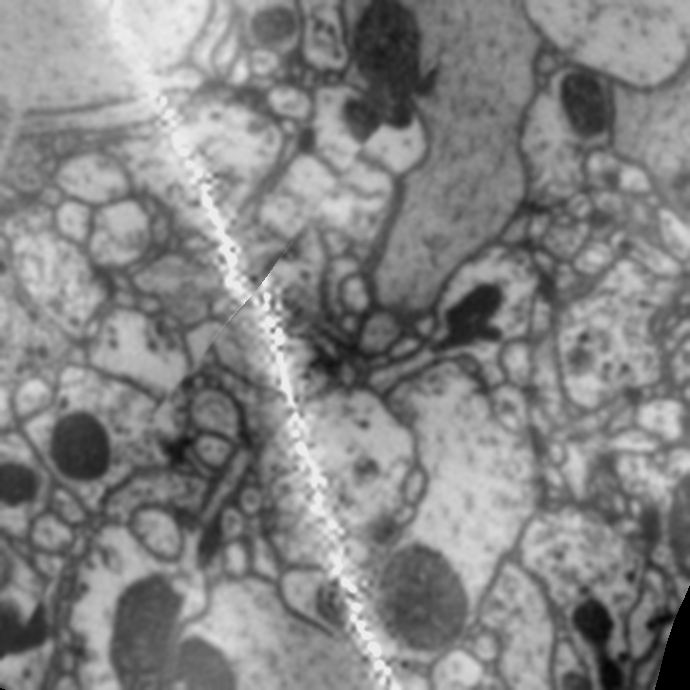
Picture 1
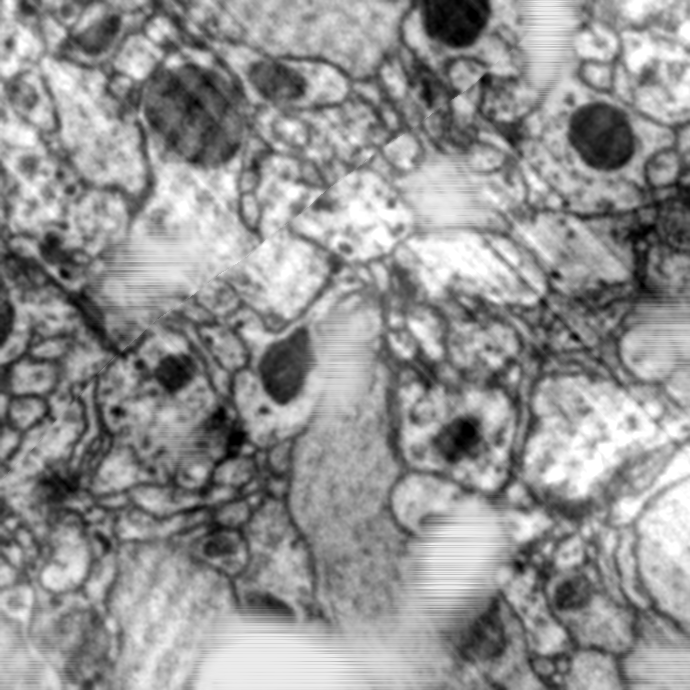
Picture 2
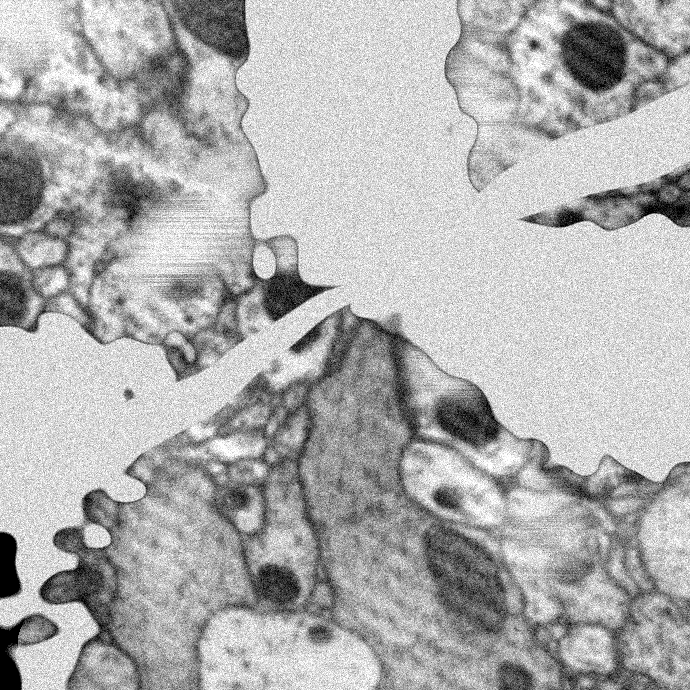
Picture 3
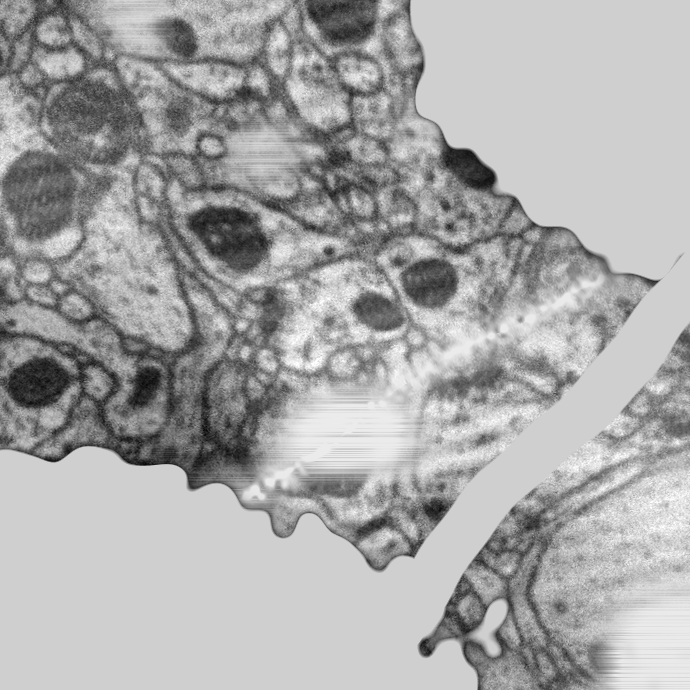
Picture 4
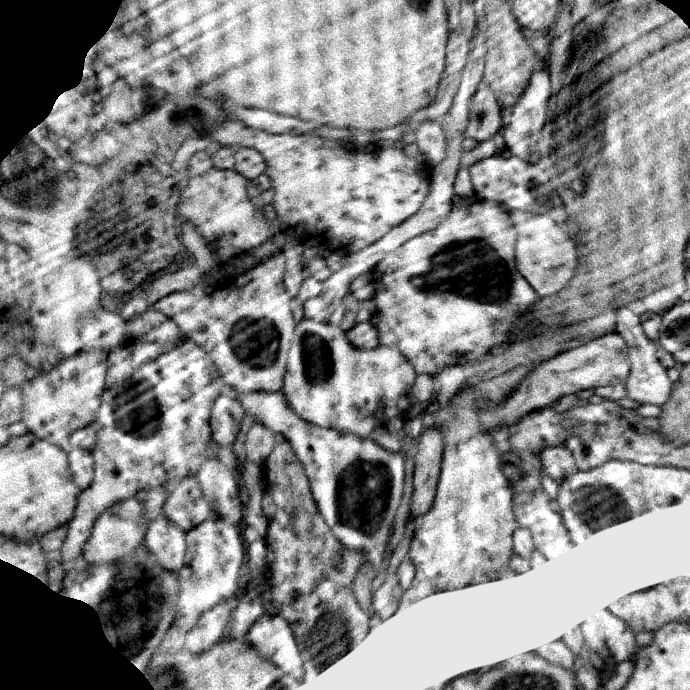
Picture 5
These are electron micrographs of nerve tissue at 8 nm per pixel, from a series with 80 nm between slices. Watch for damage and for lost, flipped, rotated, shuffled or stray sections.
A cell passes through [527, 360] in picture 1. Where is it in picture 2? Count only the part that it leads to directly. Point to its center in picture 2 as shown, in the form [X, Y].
[228, 349]

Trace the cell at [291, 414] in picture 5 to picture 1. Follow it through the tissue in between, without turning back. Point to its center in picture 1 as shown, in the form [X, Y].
[353, 434]

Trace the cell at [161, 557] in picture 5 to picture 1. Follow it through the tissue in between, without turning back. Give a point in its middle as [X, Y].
[157, 526]

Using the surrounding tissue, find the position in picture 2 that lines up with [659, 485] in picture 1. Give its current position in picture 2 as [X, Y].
[24, 309]

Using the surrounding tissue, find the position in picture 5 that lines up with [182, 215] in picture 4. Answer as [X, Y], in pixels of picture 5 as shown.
[387, 547]

